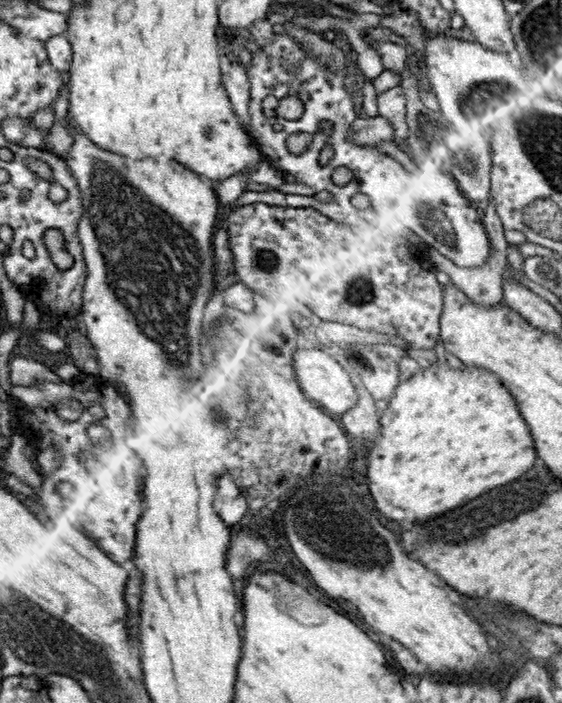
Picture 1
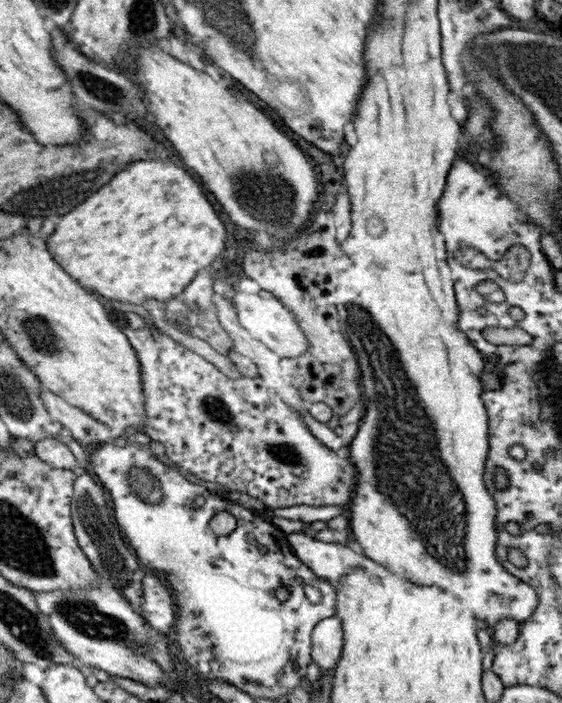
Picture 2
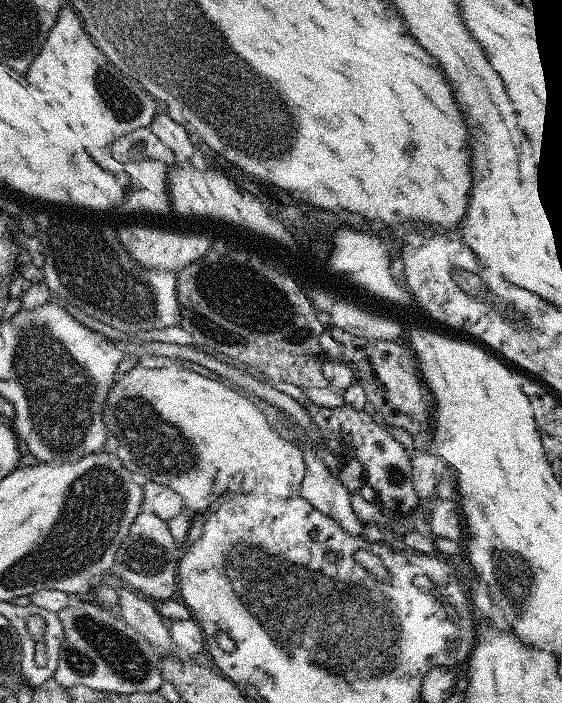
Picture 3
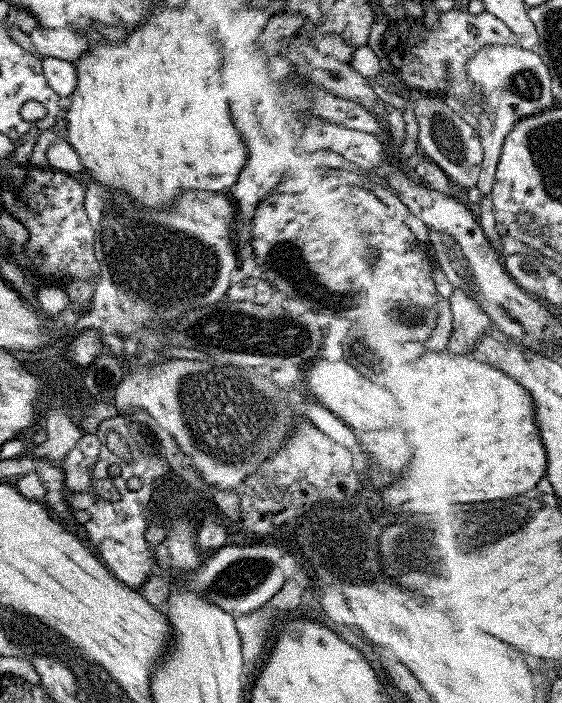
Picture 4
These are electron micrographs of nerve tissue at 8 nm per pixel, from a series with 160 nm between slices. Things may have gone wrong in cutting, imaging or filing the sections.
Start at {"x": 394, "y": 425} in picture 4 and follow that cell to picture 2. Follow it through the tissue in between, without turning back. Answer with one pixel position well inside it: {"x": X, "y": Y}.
{"x": 263, "y": 316}

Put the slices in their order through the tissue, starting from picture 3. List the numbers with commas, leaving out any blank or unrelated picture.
3, 2, 1, 4

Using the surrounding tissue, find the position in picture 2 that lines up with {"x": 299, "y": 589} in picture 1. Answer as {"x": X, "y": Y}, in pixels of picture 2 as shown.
{"x": 281, "y": 108}

